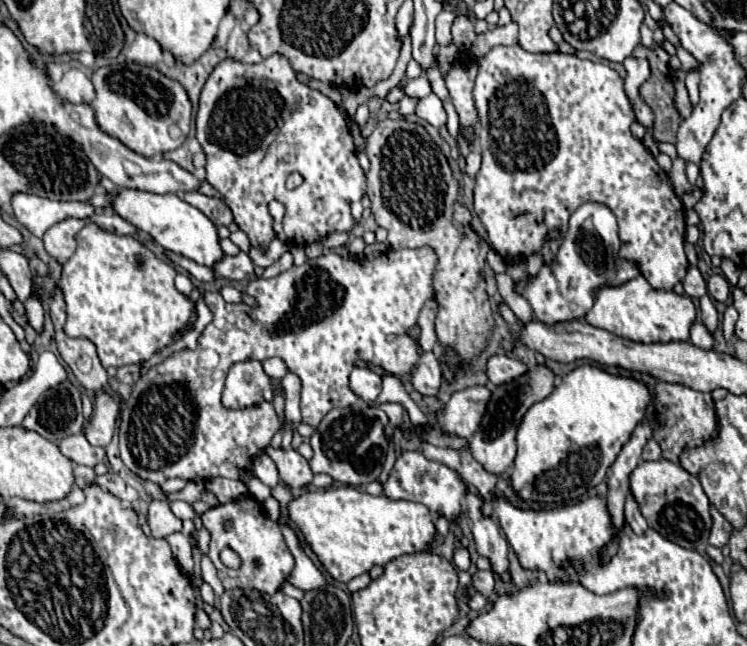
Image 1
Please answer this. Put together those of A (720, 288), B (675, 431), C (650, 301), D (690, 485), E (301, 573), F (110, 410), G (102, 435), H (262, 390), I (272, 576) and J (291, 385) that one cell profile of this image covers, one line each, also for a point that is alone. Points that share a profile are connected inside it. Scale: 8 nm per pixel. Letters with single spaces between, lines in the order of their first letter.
A
B
C
D
E
F G
H
I
J

